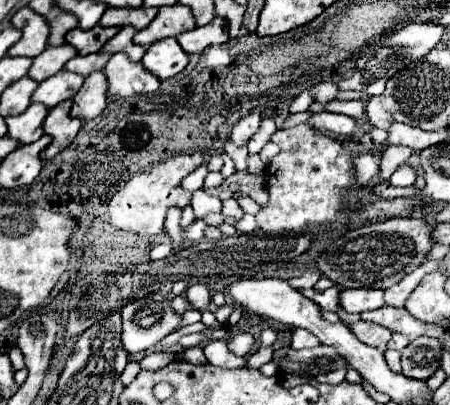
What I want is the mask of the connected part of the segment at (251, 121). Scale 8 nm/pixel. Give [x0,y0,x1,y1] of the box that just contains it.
[231,114,261,146]

